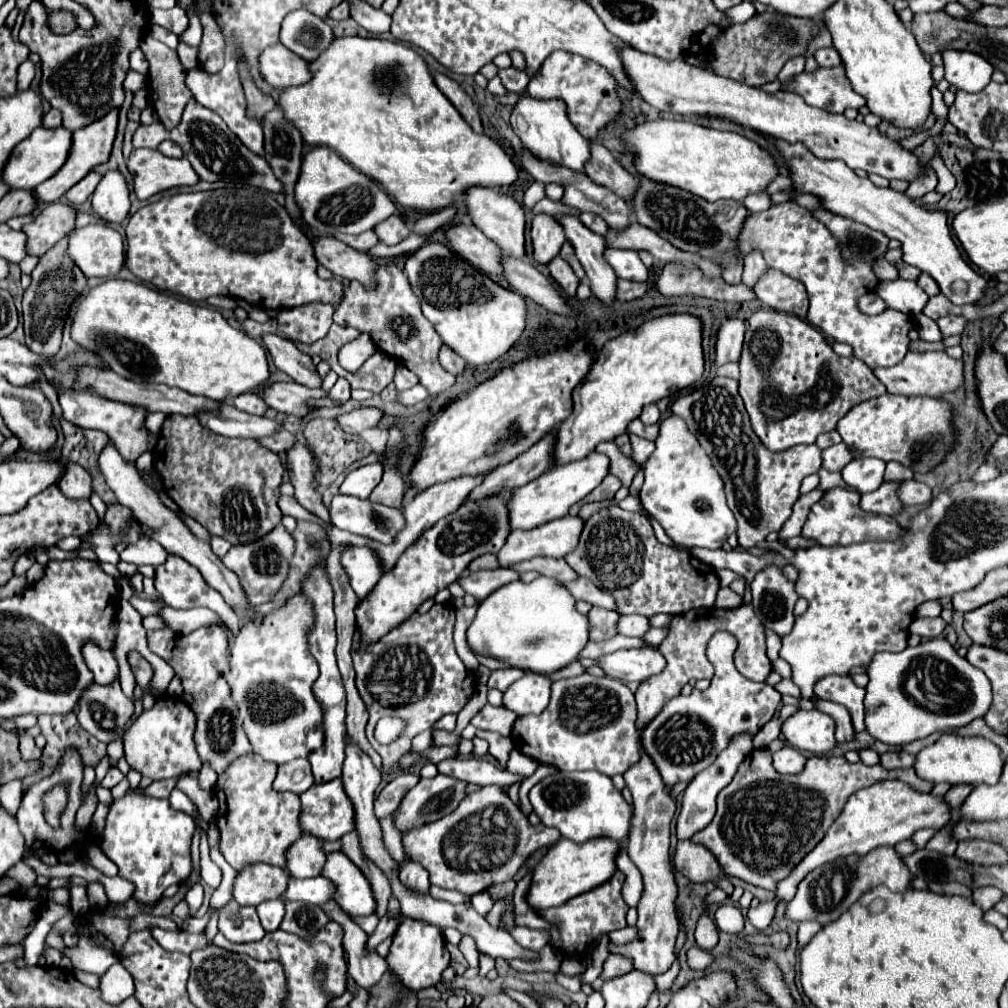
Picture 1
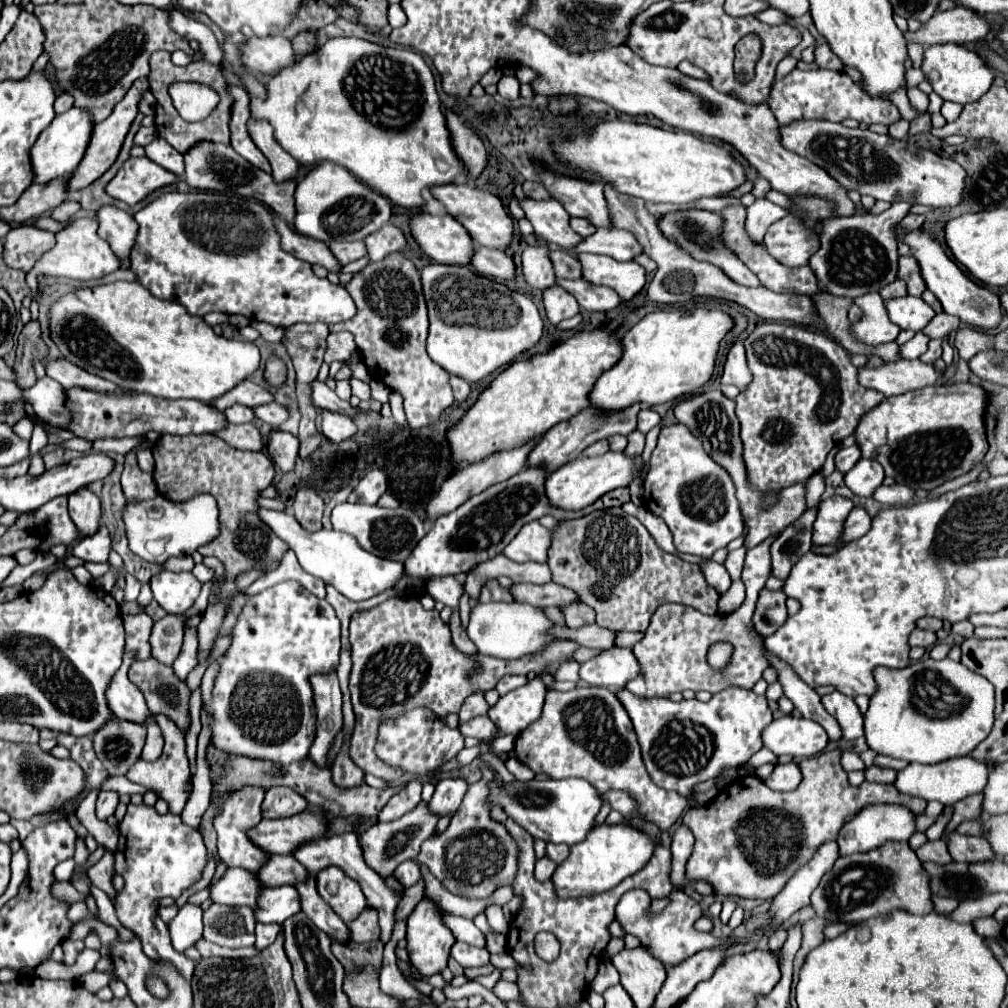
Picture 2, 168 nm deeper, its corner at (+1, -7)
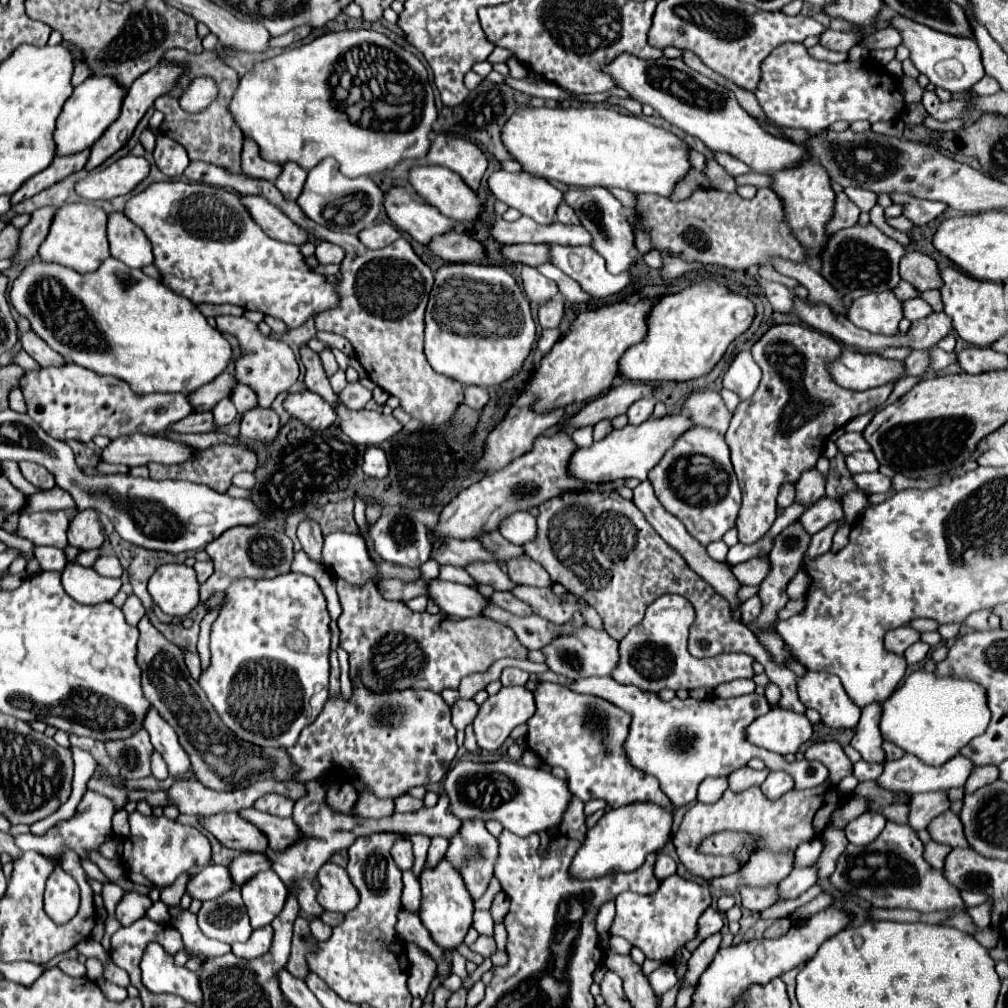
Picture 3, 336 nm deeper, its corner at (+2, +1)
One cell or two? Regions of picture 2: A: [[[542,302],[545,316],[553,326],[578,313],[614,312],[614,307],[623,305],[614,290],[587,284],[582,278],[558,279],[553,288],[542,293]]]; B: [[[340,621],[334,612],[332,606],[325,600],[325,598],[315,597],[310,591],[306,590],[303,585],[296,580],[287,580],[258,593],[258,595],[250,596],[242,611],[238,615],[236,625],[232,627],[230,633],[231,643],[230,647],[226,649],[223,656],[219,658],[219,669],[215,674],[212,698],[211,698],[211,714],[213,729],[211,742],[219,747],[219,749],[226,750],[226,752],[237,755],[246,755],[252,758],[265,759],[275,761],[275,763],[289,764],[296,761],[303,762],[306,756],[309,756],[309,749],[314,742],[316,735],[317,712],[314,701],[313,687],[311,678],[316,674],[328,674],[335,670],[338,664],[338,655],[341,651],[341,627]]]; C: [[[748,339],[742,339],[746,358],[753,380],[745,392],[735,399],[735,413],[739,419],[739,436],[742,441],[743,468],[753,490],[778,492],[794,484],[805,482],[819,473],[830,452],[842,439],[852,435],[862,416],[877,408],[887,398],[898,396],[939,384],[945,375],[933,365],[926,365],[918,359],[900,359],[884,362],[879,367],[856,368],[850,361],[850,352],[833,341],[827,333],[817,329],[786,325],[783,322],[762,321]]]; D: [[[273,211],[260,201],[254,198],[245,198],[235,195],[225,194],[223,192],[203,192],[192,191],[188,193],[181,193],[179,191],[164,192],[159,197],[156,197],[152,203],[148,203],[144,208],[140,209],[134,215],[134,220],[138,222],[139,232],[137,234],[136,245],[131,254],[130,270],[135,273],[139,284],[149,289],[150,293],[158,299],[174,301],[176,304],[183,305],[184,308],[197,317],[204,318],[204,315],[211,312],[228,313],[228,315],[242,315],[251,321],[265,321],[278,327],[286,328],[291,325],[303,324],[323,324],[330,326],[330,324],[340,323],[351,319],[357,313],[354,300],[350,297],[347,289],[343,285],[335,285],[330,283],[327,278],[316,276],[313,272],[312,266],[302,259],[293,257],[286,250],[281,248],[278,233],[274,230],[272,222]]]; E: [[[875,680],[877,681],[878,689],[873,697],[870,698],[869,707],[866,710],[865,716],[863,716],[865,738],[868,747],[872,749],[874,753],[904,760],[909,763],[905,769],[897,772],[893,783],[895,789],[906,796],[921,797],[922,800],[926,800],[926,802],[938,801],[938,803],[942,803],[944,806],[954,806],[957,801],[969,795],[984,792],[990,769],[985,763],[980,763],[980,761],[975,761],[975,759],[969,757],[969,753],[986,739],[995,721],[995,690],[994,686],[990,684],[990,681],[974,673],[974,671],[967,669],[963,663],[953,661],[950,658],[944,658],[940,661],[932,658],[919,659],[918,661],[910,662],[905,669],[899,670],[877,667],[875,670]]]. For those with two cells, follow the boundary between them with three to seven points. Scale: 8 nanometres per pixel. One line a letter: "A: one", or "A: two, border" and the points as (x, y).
A: two, border (557, 283), (559, 287), (574, 298), (582, 312)
B: one
C: two, border (857, 369), (856, 378), (862, 386), (878, 390), (887, 397)
D: one
E: two, border (968, 755), (956, 756), (934, 764), (909, 764)

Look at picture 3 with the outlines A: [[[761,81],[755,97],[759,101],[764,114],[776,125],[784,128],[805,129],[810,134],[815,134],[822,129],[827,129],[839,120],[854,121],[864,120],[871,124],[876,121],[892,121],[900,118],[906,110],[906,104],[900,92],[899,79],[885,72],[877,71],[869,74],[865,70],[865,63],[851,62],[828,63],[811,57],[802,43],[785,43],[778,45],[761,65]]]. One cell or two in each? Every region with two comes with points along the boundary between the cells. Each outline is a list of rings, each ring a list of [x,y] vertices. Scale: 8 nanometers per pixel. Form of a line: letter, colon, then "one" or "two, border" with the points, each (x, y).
A: one

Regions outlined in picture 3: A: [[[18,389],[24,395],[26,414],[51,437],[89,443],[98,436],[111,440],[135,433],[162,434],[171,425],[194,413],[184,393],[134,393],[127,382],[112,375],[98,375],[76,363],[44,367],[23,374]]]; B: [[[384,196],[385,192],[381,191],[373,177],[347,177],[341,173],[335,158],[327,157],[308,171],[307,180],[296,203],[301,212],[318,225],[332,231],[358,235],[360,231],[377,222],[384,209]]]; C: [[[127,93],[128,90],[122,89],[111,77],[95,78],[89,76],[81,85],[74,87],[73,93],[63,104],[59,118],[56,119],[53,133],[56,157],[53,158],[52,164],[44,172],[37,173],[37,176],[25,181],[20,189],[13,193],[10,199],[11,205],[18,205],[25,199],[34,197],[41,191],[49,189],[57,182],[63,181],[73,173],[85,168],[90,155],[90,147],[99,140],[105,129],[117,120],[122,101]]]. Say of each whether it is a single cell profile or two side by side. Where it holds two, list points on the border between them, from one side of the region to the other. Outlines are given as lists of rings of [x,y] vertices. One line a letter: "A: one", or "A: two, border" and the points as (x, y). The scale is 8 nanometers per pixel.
A: one
B: one
C: two, border (89, 148), (87, 147), (68, 155), (56, 156)

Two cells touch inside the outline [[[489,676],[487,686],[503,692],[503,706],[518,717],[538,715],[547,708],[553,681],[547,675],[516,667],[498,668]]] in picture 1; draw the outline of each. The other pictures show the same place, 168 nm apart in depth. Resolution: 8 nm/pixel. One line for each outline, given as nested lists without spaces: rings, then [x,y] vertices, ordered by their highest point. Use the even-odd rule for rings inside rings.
[[[516,667],[498,668],[493,670],[489,676],[489,681],[487,686],[489,688],[498,688],[501,692],[506,692],[507,688],[513,684],[519,678],[527,673],[524,669],[519,669]]]
[[[528,671],[504,692],[503,706],[518,717],[541,714],[549,704],[552,684],[547,675]]]

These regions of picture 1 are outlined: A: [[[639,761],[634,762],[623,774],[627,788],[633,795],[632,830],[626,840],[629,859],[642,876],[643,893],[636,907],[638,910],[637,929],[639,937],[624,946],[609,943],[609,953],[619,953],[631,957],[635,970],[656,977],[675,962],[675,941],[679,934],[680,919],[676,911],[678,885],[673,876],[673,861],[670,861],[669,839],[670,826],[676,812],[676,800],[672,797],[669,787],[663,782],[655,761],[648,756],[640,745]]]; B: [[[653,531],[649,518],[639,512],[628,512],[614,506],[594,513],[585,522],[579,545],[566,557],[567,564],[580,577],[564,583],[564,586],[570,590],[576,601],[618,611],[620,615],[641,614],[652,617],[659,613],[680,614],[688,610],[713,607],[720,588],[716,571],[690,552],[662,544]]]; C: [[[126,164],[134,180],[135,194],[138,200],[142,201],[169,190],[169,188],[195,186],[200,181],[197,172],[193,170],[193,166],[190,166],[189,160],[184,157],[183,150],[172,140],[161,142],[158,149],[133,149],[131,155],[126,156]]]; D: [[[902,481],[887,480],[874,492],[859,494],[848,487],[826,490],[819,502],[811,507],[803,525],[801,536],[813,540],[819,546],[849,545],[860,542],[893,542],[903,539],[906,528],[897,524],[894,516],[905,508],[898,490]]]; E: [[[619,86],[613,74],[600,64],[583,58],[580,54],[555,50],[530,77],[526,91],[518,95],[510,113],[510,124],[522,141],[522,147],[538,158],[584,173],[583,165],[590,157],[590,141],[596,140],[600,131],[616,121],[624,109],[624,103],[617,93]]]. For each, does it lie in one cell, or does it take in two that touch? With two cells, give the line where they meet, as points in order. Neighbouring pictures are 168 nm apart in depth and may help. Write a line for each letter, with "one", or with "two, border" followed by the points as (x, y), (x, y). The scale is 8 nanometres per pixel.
A: one
B: two, border (580, 577), (588, 577), (601, 589), (607, 591), (617, 603), (618, 610)
C: two, border (157, 149), (170, 157), (183, 157)
D: two, border (861, 495), (859, 504), (863, 509), (893, 516)
E: two, border (525, 92), (534, 97), (562, 99), (566, 105), (567, 115), (572, 125), (589, 141)

